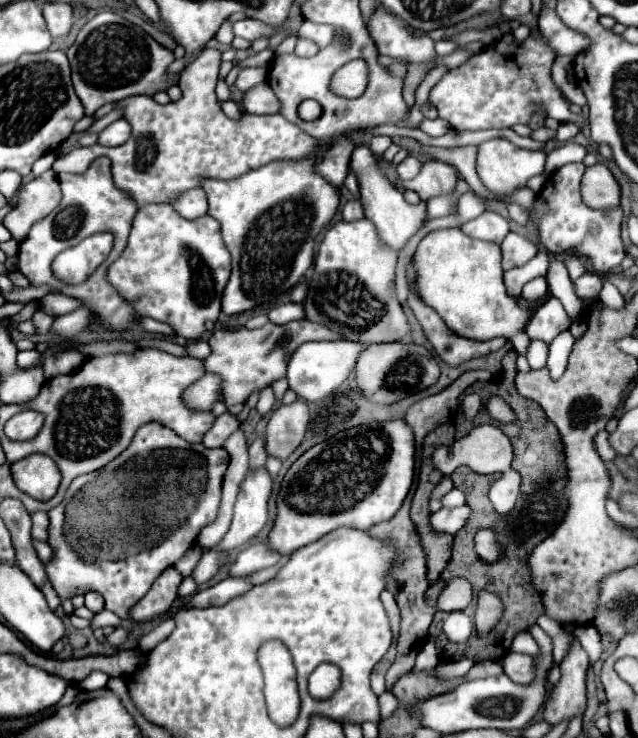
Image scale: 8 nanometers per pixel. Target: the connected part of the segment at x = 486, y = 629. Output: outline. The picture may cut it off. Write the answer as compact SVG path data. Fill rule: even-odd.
M480 591L476 617L474 617L478 635L490 633L490 629L494 629L494 625L500 621L500 617L502 617L502 603L500 603L500 599L494 593Z

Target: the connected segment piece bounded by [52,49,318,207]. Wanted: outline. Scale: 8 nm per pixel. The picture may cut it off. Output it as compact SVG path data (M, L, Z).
M204 49L200 57L180 73L182 99L168 105L156 103L152 97L138 95L116 103L122 107L124 119L132 125L130 139L120 147L76 147L66 155L58 155L54 173L82 173L100 155L110 157L116 187L128 191L140 205L170 203L174 195L198 187L200 177L234 179L250 169L258 169L276 159L302 159L316 151L316 139L302 133L282 115L250 115L242 112L240 119L230 119L222 113L214 87L222 53Z

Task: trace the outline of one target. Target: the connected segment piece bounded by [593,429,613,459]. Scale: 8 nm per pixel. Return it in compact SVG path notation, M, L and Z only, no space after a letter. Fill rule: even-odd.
M602 429L602 431L598 431L598 433L596 433L596 437L594 437L593 440L597 453L599 455L602 453L603 459L605 456L611 457L611 454L609 453L611 450L613 450L608 443L608 437L609 433L606 430Z

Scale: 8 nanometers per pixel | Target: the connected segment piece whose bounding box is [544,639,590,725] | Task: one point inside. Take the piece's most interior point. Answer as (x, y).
(568, 698)

